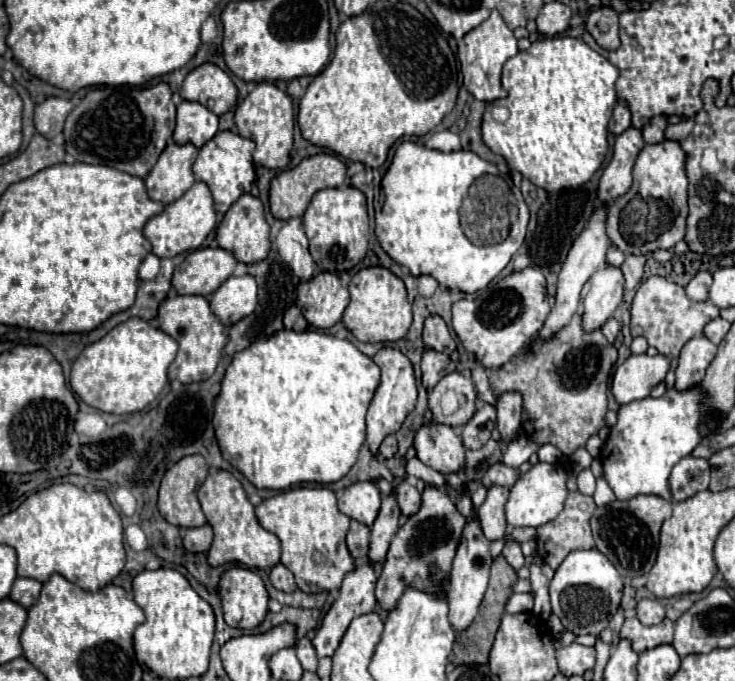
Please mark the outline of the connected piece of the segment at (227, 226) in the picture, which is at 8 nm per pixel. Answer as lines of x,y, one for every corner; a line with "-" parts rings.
242,194
230,206
224,220
216,228
218,246
230,250
240,262
246,262
246,264
260,262
268,256
268,250
270,250
270,238
268,236
270,236
270,226
268,226
266,216
264,216
264,206
262,206
260,198
254,198
252,194

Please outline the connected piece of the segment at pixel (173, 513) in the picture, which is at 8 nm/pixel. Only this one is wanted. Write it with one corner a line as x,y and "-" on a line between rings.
192,454
192,456
184,456
180,462
176,462
172,468
166,470
162,484
160,484
160,498
158,498
158,510
160,514
174,526
182,526
182,528
192,528
192,526
204,526
206,524
206,516
200,508
200,502
196,498
196,488
204,482
208,474
206,468
206,460
200,454

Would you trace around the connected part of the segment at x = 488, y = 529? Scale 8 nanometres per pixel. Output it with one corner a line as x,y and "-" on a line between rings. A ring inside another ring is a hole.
492,486
488,490
486,502
478,508
478,522
488,542
502,540
506,534
508,524
506,524
506,514
504,514
504,504
508,500
508,492
510,492
508,488

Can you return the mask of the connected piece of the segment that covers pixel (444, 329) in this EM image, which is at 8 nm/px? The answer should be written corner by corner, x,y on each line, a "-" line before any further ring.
428,316
424,322
424,344
426,348
452,354
456,350
456,342
452,340
446,322
440,316

